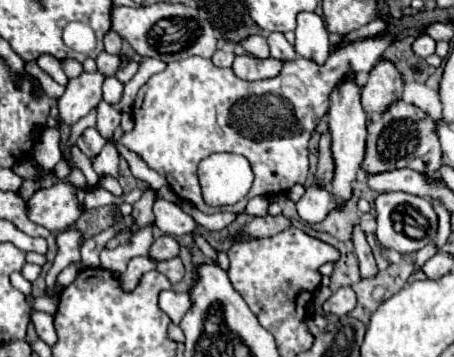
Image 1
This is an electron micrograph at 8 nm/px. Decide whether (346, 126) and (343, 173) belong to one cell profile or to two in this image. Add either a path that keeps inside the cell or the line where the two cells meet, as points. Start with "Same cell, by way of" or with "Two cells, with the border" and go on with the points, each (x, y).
Same cell, by way of (349, 150)

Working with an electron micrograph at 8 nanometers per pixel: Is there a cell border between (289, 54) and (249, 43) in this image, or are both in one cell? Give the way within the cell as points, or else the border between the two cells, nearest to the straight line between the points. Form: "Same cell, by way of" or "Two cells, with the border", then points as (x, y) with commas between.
Two cells, with the border (266, 34), (267, 41), (269, 44), (270, 57)

